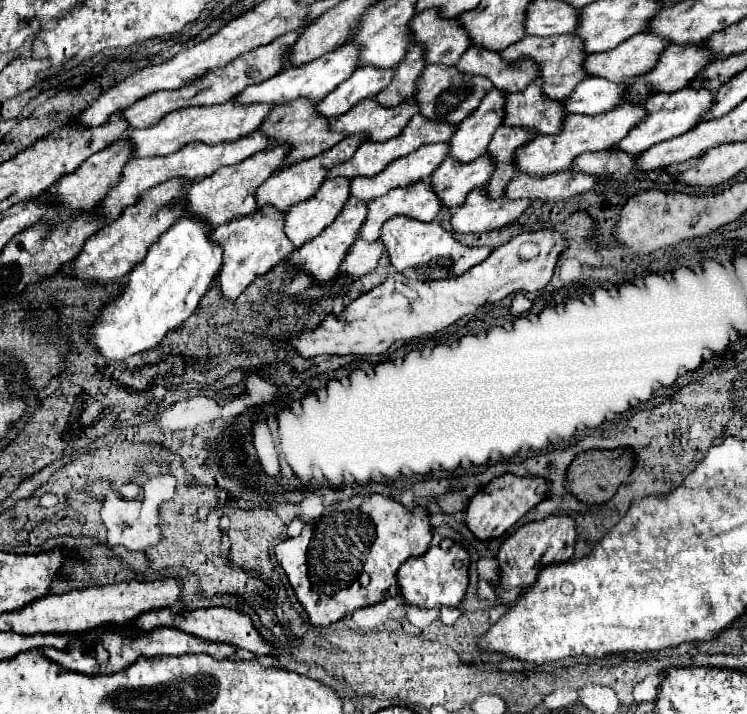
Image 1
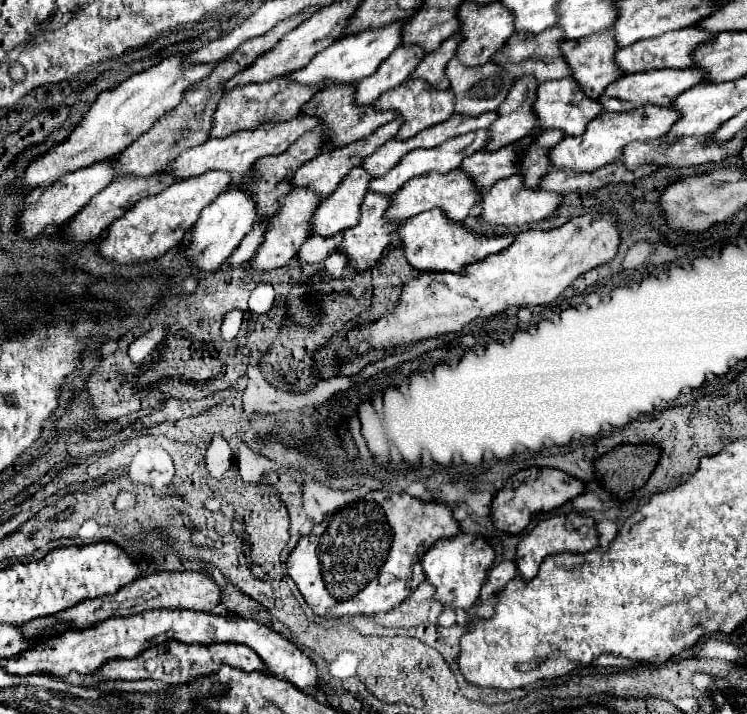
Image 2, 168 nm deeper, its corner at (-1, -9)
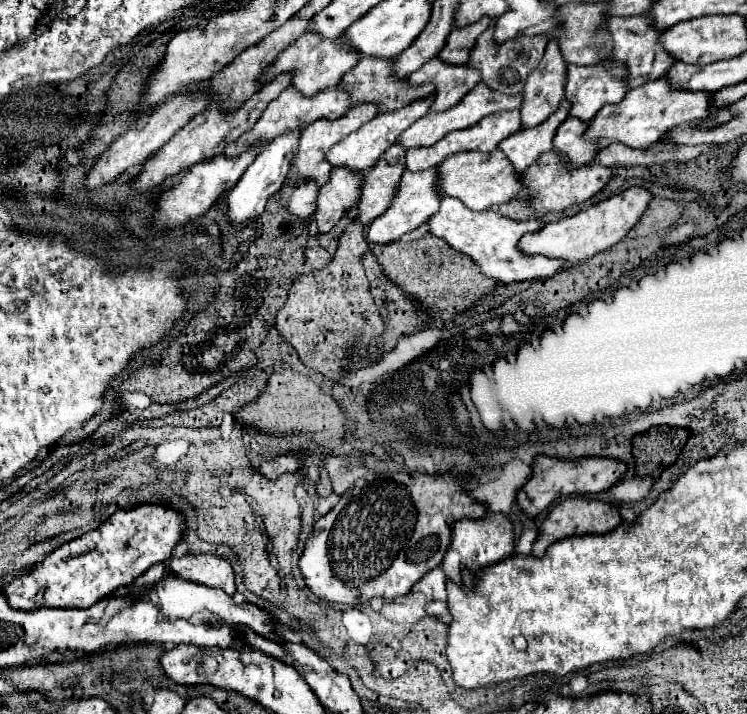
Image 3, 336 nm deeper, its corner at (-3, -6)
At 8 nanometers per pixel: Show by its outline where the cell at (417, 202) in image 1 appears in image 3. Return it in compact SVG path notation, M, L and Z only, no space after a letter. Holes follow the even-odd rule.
M493 150L489 154L485 152L459 152L453 154L451 158L445 158L437 168L437 194L443 196L453 196L459 198L469 210L481 212L491 208L493 204L503 204L509 202L511 198L519 196L523 192L523 186L519 182L517 172L509 164L509 160L499 152Z

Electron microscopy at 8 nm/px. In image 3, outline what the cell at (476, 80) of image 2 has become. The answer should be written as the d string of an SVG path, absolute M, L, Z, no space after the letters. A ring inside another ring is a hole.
M489 26L475 42L473 50L471 50L471 60L467 60L469 68L479 70L481 74L481 82L493 90L493 92L501 92L501 94L519 94L523 90L523 84L527 80L527 76L537 68L537 64L543 58L547 40L543 36L523 36L519 40L511 40L505 44L495 44L493 42L493 28Z

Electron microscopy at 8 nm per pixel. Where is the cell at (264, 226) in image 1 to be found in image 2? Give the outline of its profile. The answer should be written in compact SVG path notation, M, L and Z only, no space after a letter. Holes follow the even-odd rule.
M309 187L305 189L295 189L289 197L285 197L285 201L281 203L281 209L275 217L269 219L267 223L267 231L265 231L265 241L257 247L257 253L251 261L253 269L257 271L269 271L269 269L277 269L287 265L295 253L301 249L301 245L311 237L311 219L321 203L321 195L311 191Z

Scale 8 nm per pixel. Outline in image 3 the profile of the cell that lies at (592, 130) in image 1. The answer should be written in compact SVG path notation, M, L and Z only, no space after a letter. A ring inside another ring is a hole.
M665 78L647 82L635 90L629 90L625 98L619 104L607 104L603 106L595 118L587 126L587 134L583 138L597 140L597 142L623 142L625 146L635 148L647 148L655 142L659 142L661 134L665 134L669 128L695 122L701 118L715 118L713 124L727 122L731 114L727 114L725 108L721 110L709 110L709 92L685 92L685 90L673 90Z

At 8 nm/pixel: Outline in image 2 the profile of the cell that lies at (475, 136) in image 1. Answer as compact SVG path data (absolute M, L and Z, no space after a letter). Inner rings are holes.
M527 75L513 85L509 97L505 99L505 105L497 109L499 119L491 125L493 139L487 143L487 151L517 143L533 131L533 127L537 125L537 115L533 113L533 105L537 101L537 87L539 83L535 81L535 77Z

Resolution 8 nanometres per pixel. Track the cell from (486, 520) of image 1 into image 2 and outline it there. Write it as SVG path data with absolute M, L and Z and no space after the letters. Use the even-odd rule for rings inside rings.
M551 467L523 469L519 473L515 473L513 477L509 477L507 485L501 491L497 491L493 505L491 505L491 517L493 517L493 523L497 529L517 535L517 533L523 533L537 515L541 515L543 511L549 513L549 511L561 507L563 503L575 499L583 491L585 491L585 481L581 481L565 471L551 469Z

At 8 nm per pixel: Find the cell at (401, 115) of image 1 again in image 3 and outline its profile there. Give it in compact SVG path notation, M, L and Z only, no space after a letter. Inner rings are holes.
M431 58L423 68L415 70L407 76L409 86L421 86L421 84L433 84L433 112L445 112L459 104L459 100L479 82L477 70L471 70L467 66L447 66L439 58Z

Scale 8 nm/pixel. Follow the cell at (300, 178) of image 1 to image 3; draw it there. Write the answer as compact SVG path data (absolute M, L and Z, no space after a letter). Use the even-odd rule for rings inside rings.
M431 96L429 98L423 98L423 100L417 100L417 102L411 102L409 106L401 108L401 110L393 110L393 112L383 112L383 114L377 114L371 122L367 122L365 126L361 126L357 132L345 136L335 148L331 148L327 152L327 162L335 168L339 166L345 166L345 168L351 168L355 172L363 172L367 168L371 168L379 156L397 140L397 136L407 130L407 126L411 126L413 122L417 122L419 118L423 118L427 112L429 112L429 106L431 106Z

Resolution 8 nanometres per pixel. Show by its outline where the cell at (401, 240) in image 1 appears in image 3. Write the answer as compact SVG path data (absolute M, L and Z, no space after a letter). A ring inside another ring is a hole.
M445 196L441 200L439 212L429 218L427 226L429 226L429 232L433 236L443 238L459 254L469 256L479 266L479 272L483 276L493 278L493 280L503 282L503 284L533 280L533 278L541 278L541 276L553 276L553 274L557 274L559 270L565 268L565 262L551 260L551 258L545 258L545 256L525 256L517 250L517 242L523 234L535 232L543 226L539 220L515 222L515 220L505 218L505 216L493 212L493 210L471 212L457 198Z

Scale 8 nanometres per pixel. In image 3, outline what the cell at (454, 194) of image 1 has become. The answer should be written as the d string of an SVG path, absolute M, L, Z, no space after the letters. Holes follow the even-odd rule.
M563 100L559 108L545 122L541 122L535 128L527 128L511 134L503 142L499 142L497 148L507 156L507 160L511 162L511 166L515 166L517 172L523 172L543 152L551 150L551 140L555 136L555 130L567 118L567 112L569 112L569 102Z

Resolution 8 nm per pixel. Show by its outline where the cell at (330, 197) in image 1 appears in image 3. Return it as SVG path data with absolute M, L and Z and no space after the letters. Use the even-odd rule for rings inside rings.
M391 146L377 162L375 166L363 174L361 184L361 196L357 204L349 210L349 214L355 210L355 220L361 224L371 224L373 218L383 214L387 204L391 202L391 196L395 192L395 186L405 170L405 150L401 146Z

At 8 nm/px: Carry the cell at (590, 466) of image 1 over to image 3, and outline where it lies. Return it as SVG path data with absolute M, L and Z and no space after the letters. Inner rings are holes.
M655 426L655 428L649 428L645 434L635 436L635 440L631 444L631 454L635 460L635 474L641 478L653 476L657 480L659 474L677 460L675 452L681 452L685 442L687 442L687 430L669 428L669 426L659 426L659 428Z

